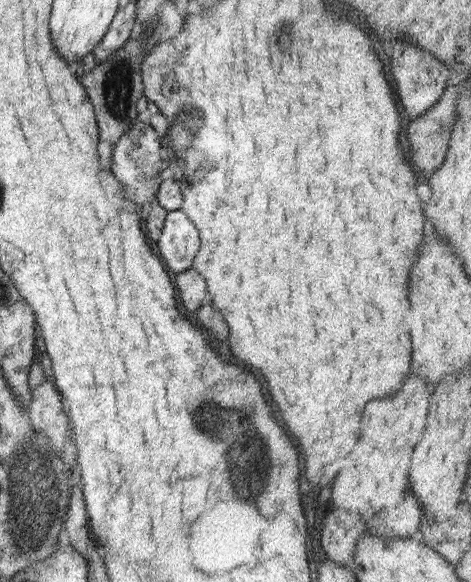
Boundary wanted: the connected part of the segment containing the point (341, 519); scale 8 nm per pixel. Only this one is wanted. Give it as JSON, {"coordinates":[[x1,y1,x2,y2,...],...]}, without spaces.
{"coordinates":[[330,507,327,511,321,546,331,561,351,566,357,540,365,532,367,523,359,513]]}

